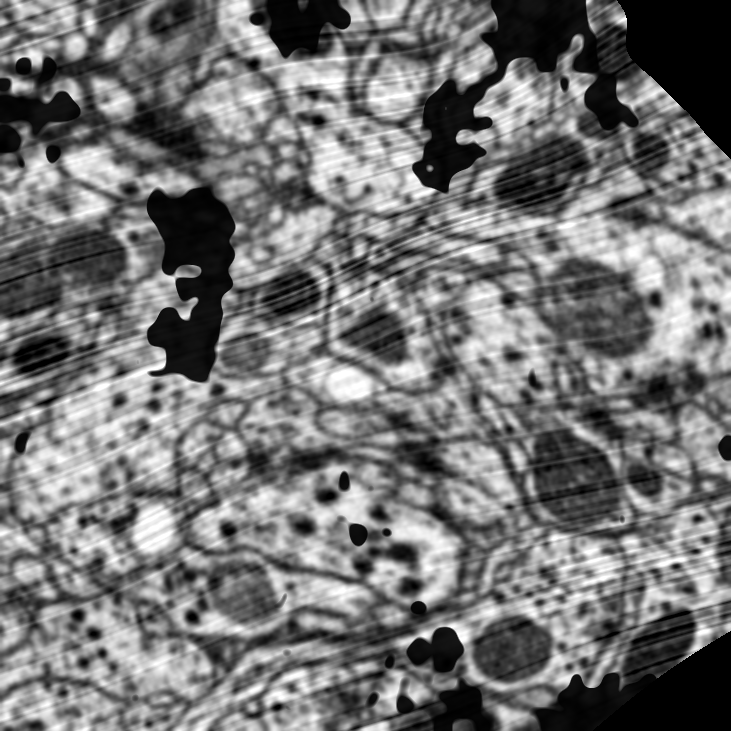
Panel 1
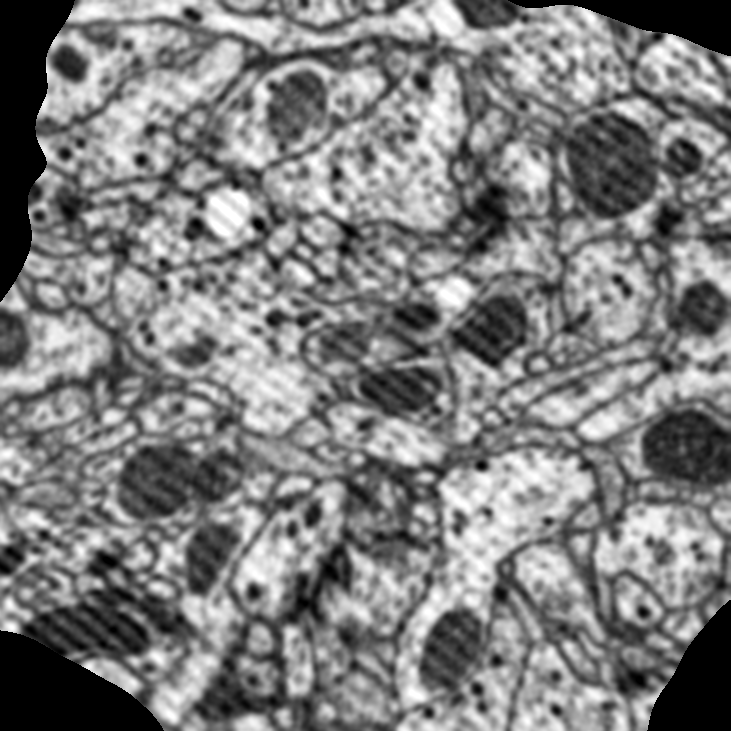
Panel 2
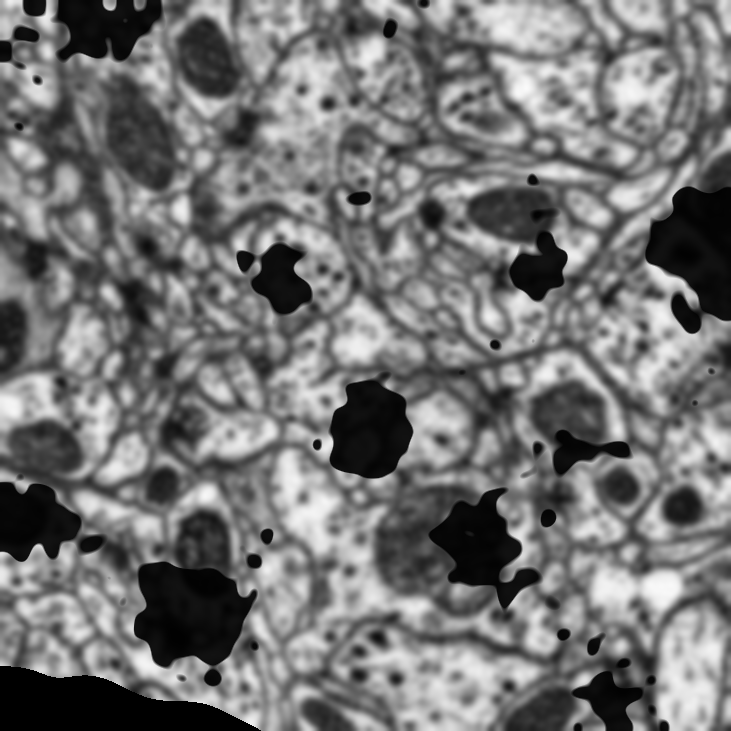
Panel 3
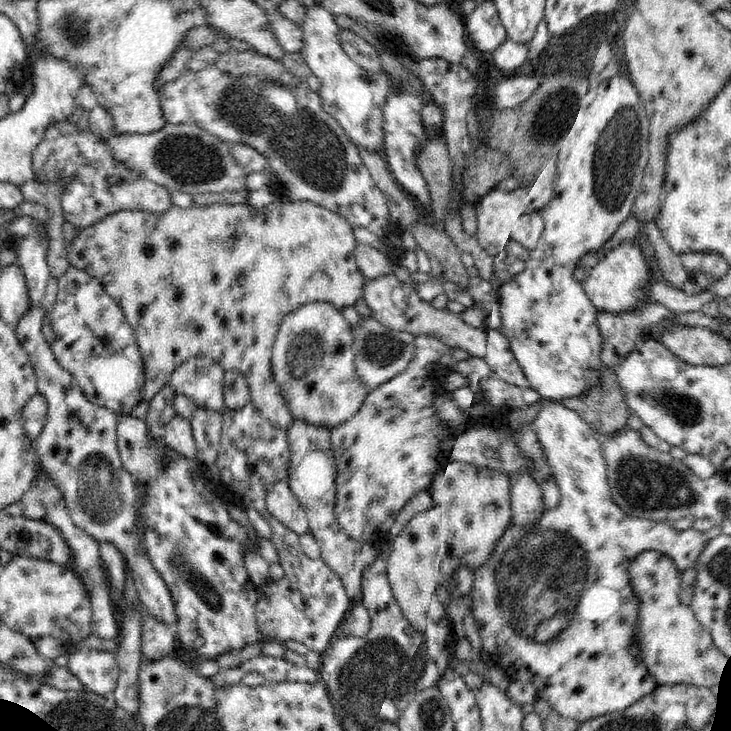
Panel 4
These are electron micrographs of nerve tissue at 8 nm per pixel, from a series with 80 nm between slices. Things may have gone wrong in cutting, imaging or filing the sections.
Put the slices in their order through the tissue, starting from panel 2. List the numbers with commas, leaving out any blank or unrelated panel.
2, 1, 4, 3

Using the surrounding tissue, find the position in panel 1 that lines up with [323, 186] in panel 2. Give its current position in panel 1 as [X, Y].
[243, 512]

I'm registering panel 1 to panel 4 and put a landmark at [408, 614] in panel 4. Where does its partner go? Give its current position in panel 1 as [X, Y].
[527, 402]

